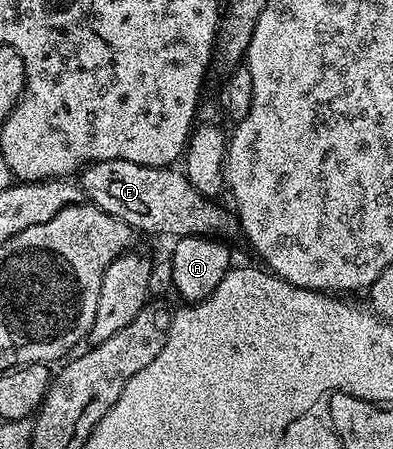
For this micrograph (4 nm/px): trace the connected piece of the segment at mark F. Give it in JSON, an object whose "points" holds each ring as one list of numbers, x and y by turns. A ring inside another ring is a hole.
{"points":[[118,159,99,161,80,172,79,186,88,202,103,209,103,213,111,213,111,217,119,217,119,221,137,233,146,231,149,235,173,235,174,240,208,235,233,241,239,235,236,214,228,206,220,207,210,196,199,193,181,169,135,165,135,161]]}

